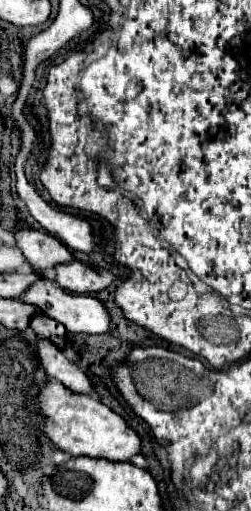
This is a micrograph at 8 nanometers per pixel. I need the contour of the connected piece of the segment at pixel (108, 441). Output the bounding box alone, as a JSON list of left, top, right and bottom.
[40,379,142,461]

